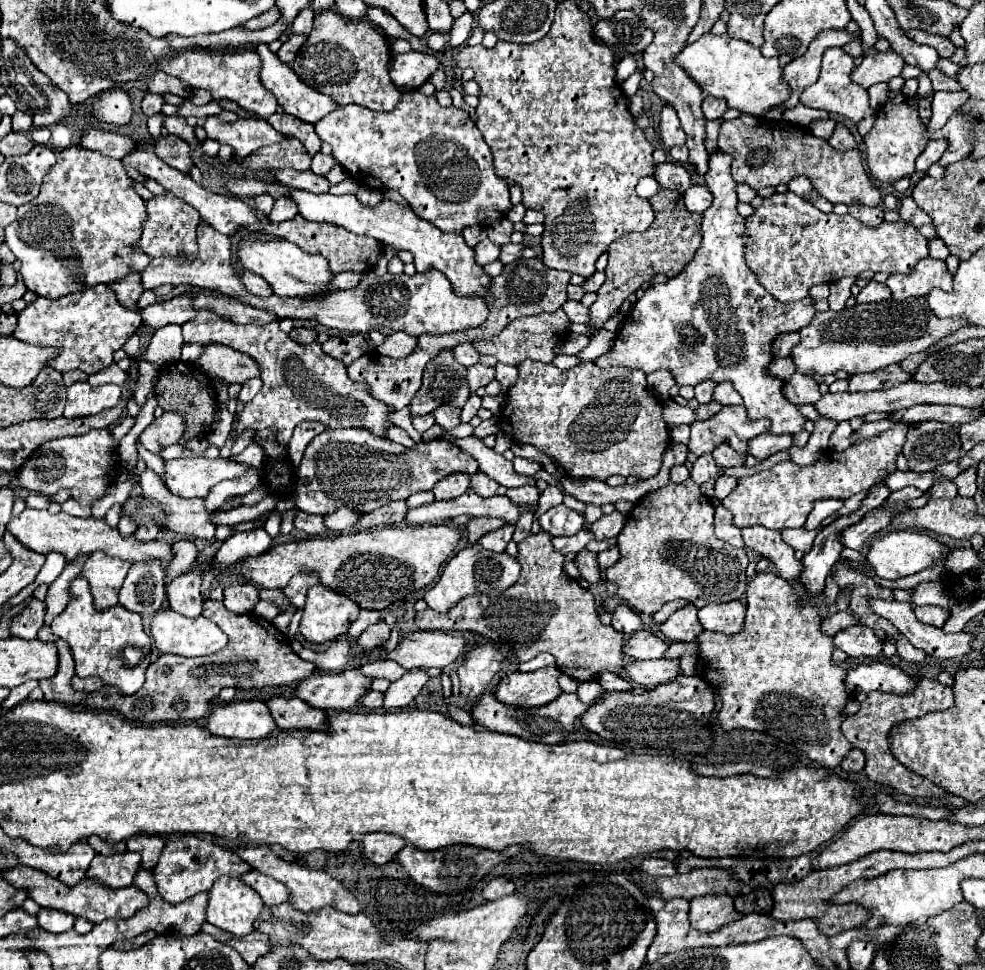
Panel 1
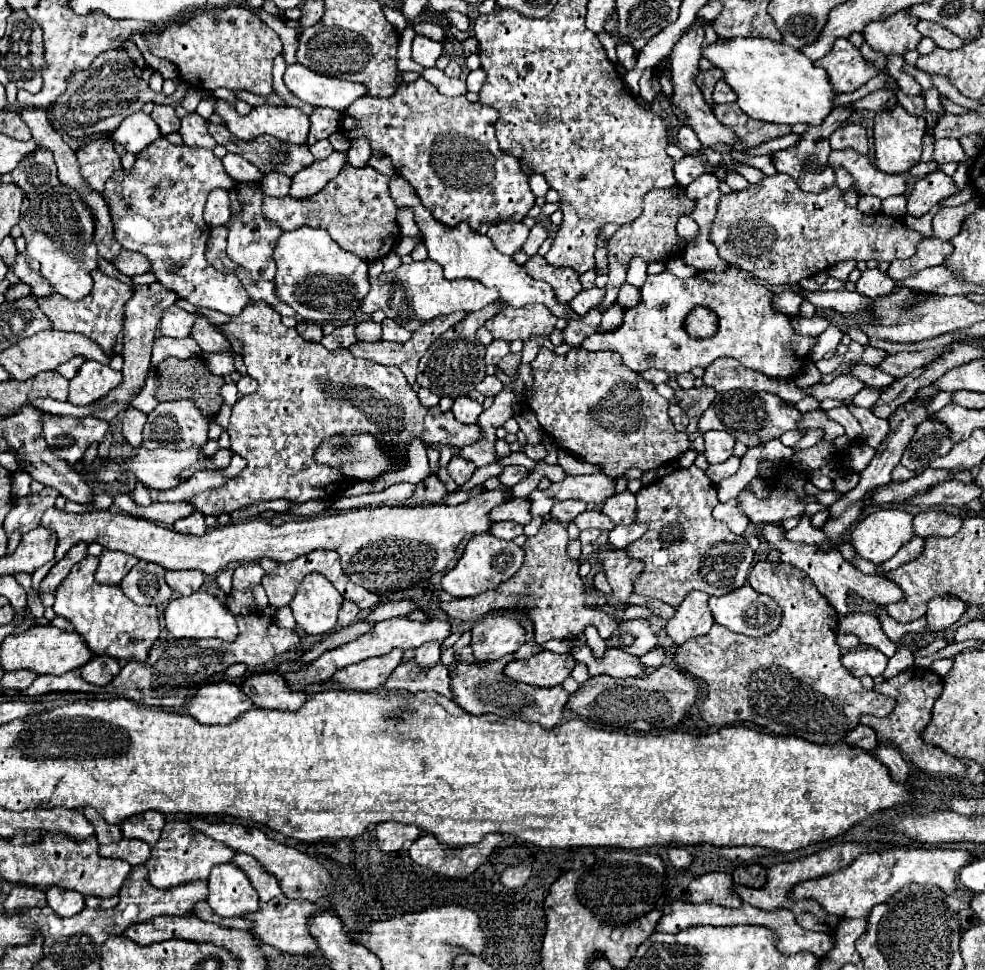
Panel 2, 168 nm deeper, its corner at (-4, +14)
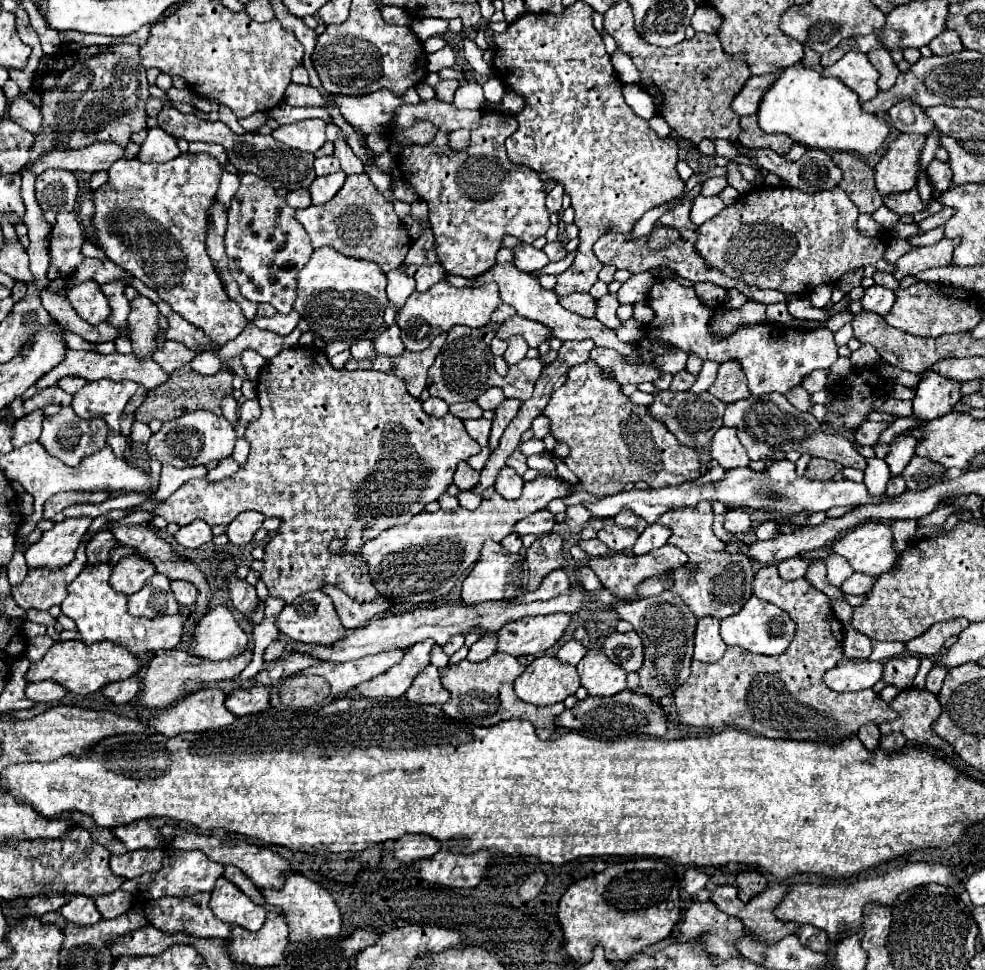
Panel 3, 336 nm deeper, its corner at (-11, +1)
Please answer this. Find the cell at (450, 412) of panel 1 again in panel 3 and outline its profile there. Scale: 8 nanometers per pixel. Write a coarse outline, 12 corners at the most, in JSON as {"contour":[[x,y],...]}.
{"contour":[[468,419],[466,431],[480,447],[488,447],[492,421]]}

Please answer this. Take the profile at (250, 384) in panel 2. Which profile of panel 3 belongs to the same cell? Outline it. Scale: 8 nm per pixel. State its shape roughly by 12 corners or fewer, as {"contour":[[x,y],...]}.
{"contour":[[247,399],[240,408],[235,431],[244,436],[249,422],[260,417],[257,399]]}

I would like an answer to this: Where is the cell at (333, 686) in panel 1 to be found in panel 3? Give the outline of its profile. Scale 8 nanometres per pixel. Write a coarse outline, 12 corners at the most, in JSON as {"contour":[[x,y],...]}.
{"contour":[[434,639],[414,643],[386,673],[356,687],[362,697],[402,697],[430,665]]}

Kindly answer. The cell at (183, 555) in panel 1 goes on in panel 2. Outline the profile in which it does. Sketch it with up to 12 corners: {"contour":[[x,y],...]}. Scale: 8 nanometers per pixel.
{"contour":[[201,512],[177,520],[173,528],[179,534],[201,536],[207,532]]}

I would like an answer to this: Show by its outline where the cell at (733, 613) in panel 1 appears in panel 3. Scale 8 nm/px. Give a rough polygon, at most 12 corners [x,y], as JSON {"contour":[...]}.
{"contour":[[750,597],[722,619],[726,645],[780,655],[796,625],[786,611]]}

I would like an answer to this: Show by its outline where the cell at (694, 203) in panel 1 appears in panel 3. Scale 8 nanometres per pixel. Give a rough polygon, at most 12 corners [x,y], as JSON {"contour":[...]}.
{"contour":[[720,197],[694,199],[690,219],[702,225],[724,209]]}

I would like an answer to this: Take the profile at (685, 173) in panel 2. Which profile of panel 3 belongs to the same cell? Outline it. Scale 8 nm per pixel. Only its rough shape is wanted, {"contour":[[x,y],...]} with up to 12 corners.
{"contour":[[710,177],[702,183],[702,195],[718,195],[728,181]]}

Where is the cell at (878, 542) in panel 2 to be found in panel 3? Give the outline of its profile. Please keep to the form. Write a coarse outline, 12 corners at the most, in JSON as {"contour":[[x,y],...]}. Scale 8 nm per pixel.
{"contour":[[866,521],[834,541],[832,553],[866,575],[894,561],[892,529]]}

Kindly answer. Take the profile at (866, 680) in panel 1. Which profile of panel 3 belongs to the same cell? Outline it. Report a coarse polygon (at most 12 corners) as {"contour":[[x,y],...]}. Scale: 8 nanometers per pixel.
{"contour":[[846,661],[824,673],[838,693],[872,687],[882,679],[878,661]]}

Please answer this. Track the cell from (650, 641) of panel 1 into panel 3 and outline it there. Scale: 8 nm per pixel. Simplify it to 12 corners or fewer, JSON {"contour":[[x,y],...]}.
{"contour":[[610,633],[602,653],[626,673],[638,671],[644,659],[640,637]]}

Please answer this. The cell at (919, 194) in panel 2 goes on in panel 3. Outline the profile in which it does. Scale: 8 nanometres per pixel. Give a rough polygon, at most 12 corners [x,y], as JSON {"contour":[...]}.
{"contour":[[952,207],[926,217],[920,223],[922,231],[944,225],[952,215]]}

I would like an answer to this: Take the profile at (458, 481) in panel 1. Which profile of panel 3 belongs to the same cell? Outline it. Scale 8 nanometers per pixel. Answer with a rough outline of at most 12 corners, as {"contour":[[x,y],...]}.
{"contour":[[466,461],[458,463],[454,483],[460,491],[476,487],[480,481]]}

